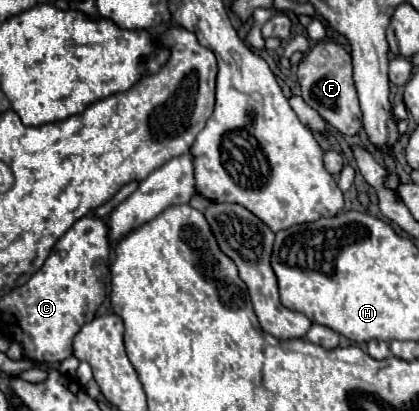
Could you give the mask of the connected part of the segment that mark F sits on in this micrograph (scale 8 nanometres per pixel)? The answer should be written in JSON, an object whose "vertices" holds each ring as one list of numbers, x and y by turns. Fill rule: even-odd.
{"vertices":[[318,42,298,64,298,82,304,102,344,136,356,136,362,128,362,112,352,80,352,58,336,42]]}

